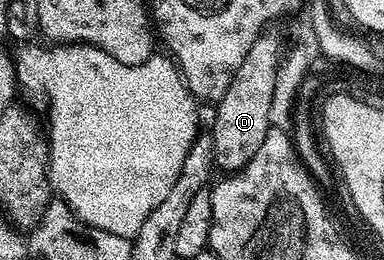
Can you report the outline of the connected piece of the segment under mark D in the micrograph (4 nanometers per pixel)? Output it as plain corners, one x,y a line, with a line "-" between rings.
271,33
259,35
252,49
244,57
238,72
232,77
228,89
218,100
214,111
214,128
208,131
214,142
214,162
222,173
241,171
252,157
256,157
264,137
271,131
269,109
272,106
273,89
277,84
278,70
284,59
284,47

